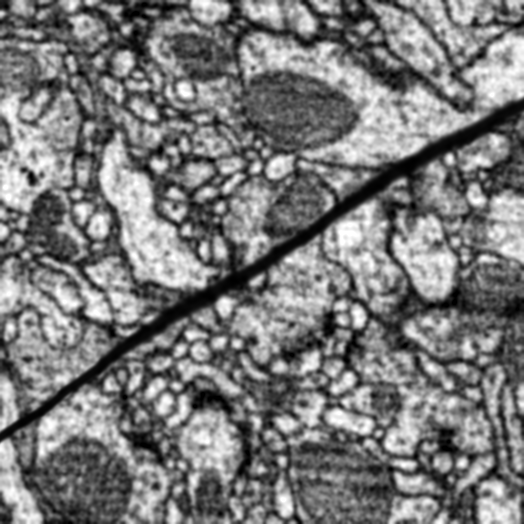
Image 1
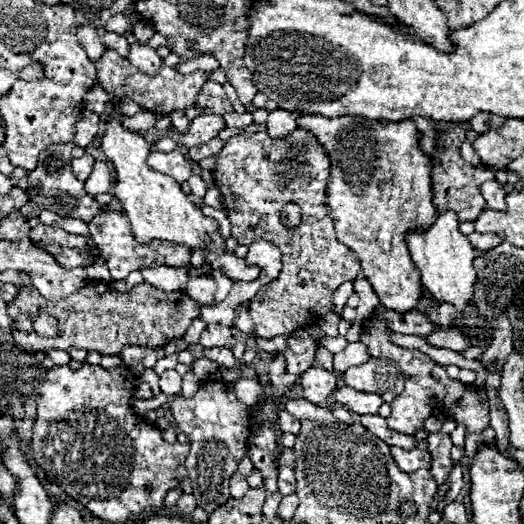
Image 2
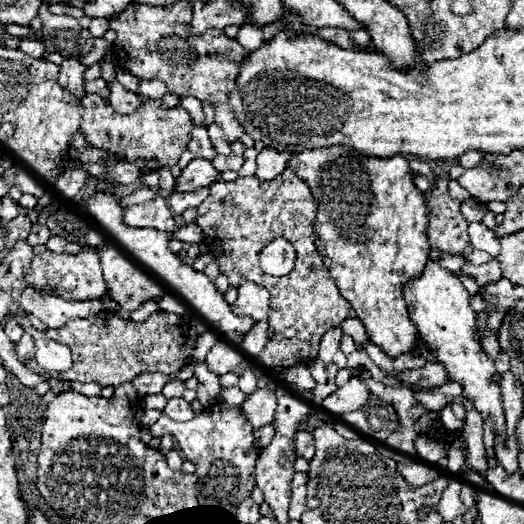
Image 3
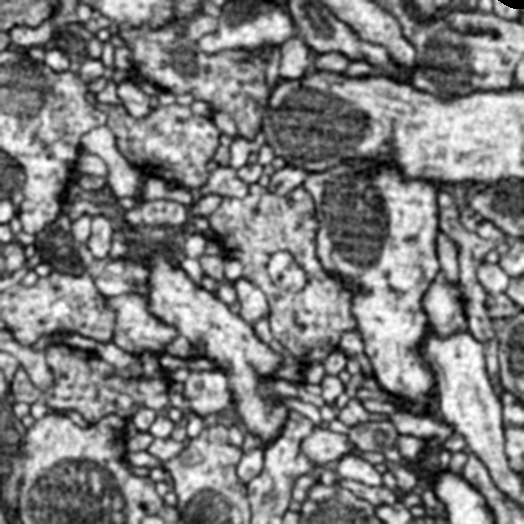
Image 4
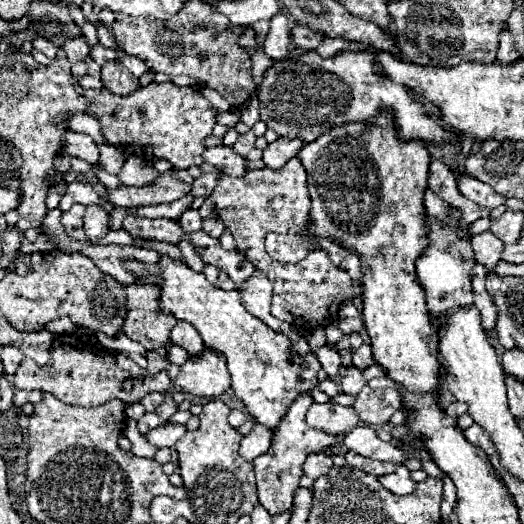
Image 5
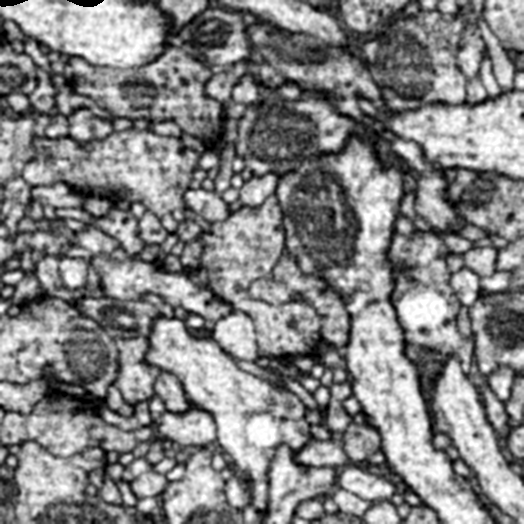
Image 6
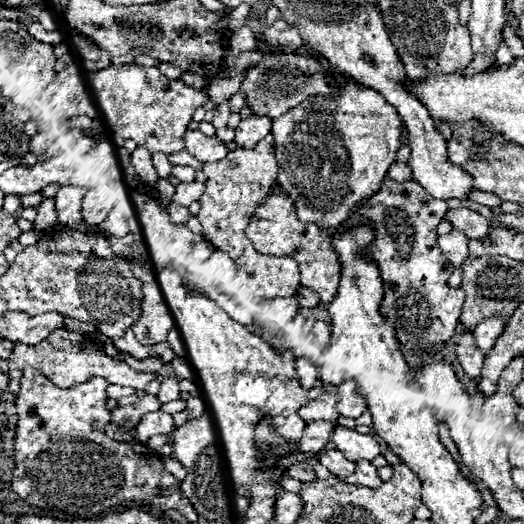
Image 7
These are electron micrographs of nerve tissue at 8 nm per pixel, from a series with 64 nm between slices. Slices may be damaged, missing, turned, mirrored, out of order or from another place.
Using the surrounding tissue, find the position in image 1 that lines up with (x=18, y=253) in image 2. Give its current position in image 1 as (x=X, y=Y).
(x=19, y=300)

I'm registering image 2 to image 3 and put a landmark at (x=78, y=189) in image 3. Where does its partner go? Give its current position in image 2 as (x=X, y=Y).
(x=96, y=134)

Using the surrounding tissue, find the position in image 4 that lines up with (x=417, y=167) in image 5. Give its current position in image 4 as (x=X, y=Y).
(x=425, y=200)

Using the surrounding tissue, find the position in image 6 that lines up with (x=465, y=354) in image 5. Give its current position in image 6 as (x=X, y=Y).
(x=449, y=386)

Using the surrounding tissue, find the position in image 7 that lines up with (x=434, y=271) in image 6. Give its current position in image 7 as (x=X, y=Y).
(x=426, y=228)

